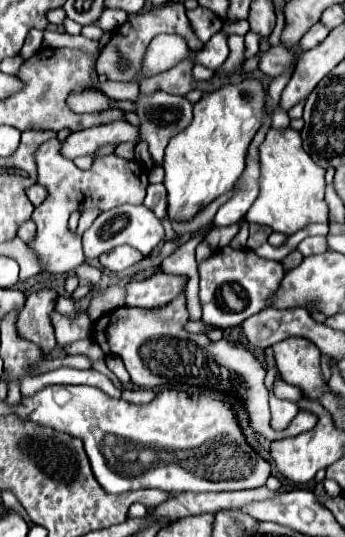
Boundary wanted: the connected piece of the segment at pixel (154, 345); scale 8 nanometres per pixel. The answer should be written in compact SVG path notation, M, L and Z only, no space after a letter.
M184 291L172 299L166 307L160 309L142 309L142 307L118 307L106 315L102 315L98 321L94 321L92 327L92 339L100 345L104 355L118 355L122 357L132 383L136 387L202 387L220 391L224 395L234 397L236 401L242 401L248 407L252 427L258 435L264 435L270 441L282 439L282 437L294 437L304 431L310 431L316 425L316 415L312 413L298 413L296 419L284 429L274 431L270 427L270 407L268 407L268 389L264 385L264 367L262 363L244 347L234 345L226 339L220 339L212 343L206 335L188 333L184 329L182 319L188 317L186 309L186 295Z

